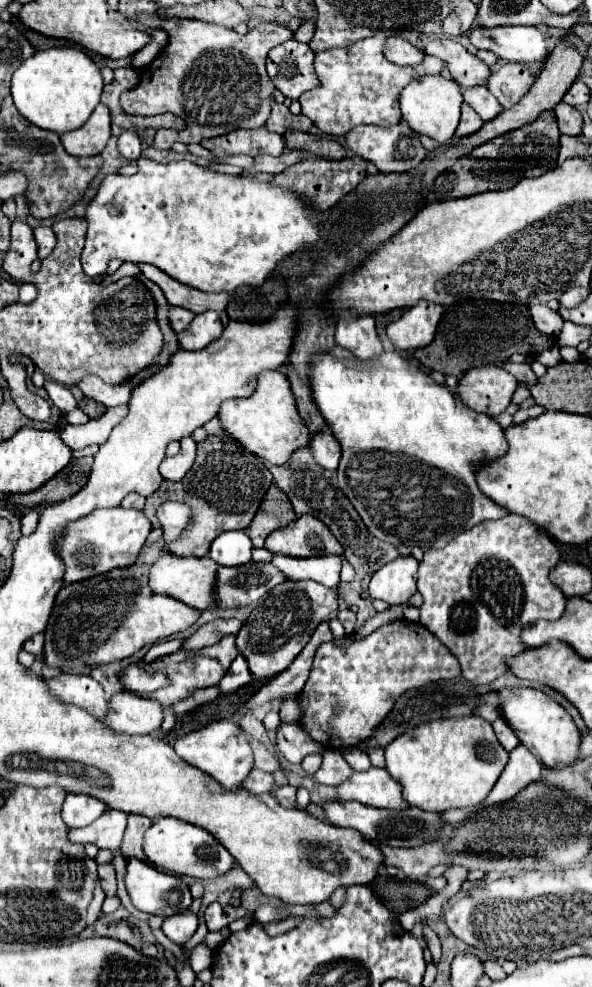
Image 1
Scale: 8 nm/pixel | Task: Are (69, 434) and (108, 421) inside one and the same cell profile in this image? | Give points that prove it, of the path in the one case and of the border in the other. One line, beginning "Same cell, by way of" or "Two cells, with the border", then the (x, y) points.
Same cell, by way of (89, 433)

